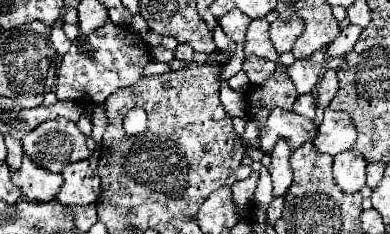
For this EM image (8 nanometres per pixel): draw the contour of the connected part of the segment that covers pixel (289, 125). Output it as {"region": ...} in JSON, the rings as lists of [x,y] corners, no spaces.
{"region":[[[275,108],[271,112],[265,128],[261,128],[259,134],[263,152],[271,152],[279,138],[285,138],[291,150],[297,150],[305,142],[313,142],[315,136],[317,136],[317,124],[313,120],[299,116],[295,112],[285,112],[281,108]]]}

